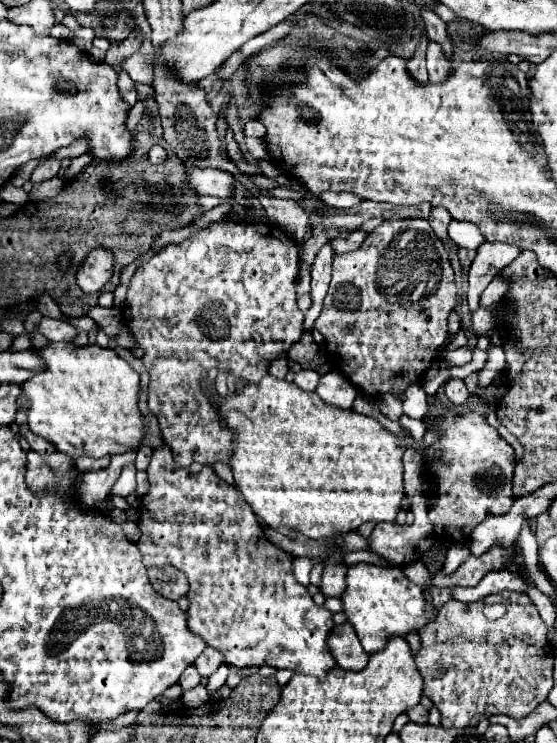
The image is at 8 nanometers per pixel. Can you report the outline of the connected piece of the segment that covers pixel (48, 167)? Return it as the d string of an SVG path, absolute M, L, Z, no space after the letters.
M45 161L43 165L39 165L39 167L33 171L31 183L43 183L43 181L47 181L47 179L51 179L51 177L57 177L57 175L59 175L59 169L61 169L59 161Z

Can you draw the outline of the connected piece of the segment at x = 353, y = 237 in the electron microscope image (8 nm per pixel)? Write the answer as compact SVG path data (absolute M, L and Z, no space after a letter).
M357 229L357 231L349 231L349 233L341 233L337 235L335 239L331 239L333 243L333 251L339 255L339 253L351 253L351 251L357 251L363 243L363 239L367 237L365 231Z

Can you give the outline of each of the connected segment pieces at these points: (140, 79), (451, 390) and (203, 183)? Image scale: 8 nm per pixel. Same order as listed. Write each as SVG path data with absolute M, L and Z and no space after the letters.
M133 53L131 57L127 57L123 61L123 69L135 83L153 83L153 63L147 63L141 53Z
M451 377L451 379L445 381L445 395L455 405L463 405L469 399L469 391L467 391L463 379L455 379L455 377Z
M191 167L185 171L187 183L199 195L213 195L213 197L231 197L233 193L233 177L221 169L197 169Z

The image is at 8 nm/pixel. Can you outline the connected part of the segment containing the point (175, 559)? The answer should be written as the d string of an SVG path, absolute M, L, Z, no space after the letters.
M167 445L153 451L147 475L149 491L141 499L141 539L137 545L147 567L173 565L187 575L189 629L201 635L209 647L219 649L225 661L235 667L273 665L277 669L295 669L323 679L327 669L335 667L335 659L325 645L325 637L333 629L331 611L315 605L307 587L297 583L293 575L293 557L263 537L261 525L239 491L219 479L209 465L179 467Z

